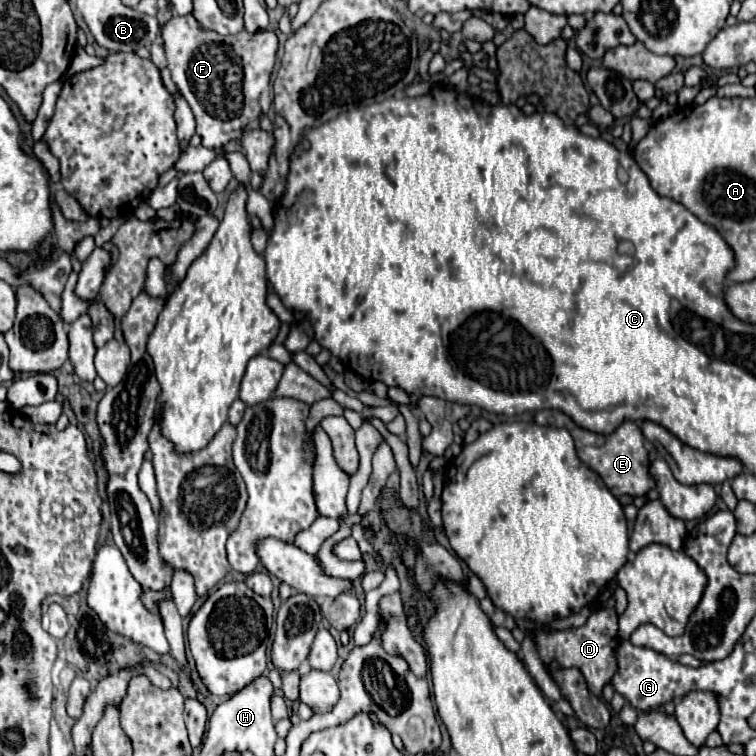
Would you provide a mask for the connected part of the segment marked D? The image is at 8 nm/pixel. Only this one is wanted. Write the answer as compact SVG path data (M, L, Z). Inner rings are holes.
M599 609L595 611L583 627L567 629L567 631L537 631L533 633L533 641L537 645L537 651L541 655L541 661L545 665L551 663L551 659L557 659L561 667L577 667L591 689L591 693L601 695L601 689L605 683L611 681L611 677L617 671L615 663L615 647L619 643L617 635L617 613L615 609Z

